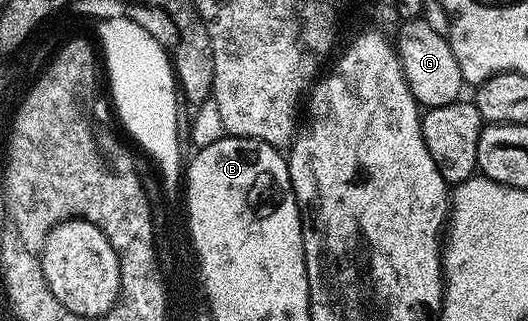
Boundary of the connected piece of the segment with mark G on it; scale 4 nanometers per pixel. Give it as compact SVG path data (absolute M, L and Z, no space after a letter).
M422 17L408 19L402 26L397 38L397 50L405 81L416 103L426 109L456 102L462 96L459 94L465 90L465 84L461 77L461 65L457 65L457 57L453 57L448 36L437 33Z

